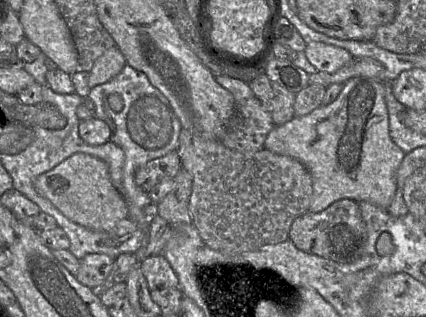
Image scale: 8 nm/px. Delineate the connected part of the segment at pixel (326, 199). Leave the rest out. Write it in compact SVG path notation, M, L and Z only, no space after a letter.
M366 76L353 77L343 84L338 97L328 105L319 106L301 117L275 126L267 135L264 147L276 154L300 161L309 171L313 194L310 212L321 212L340 199L368 201L387 209L397 190L396 173L405 153L392 141L385 102L385 82Z

